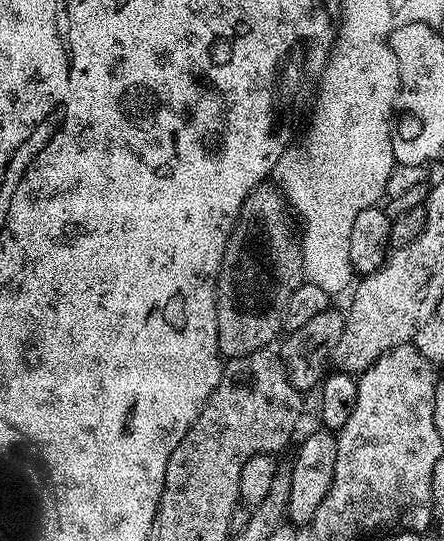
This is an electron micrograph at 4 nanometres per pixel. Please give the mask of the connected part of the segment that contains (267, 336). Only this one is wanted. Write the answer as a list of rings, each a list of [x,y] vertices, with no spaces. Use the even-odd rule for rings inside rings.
[[[276,185],[256,187],[243,201],[241,215],[233,225],[223,253],[221,271],[217,275],[217,344],[226,360],[266,350],[269,342],[282,334],[287,301],[291,301],[291,293],[299,289],[305,274],[301,244],[295,231],[293,235],[292,218],[287,200]]]

